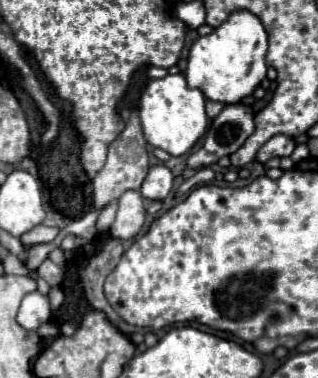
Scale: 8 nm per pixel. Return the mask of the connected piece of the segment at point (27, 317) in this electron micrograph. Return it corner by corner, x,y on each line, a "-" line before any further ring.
30,292
20,302
16,322
26,330
36,330
40,324
48,322
50,316
52,310
48,304
48,296
42,296
40,292

